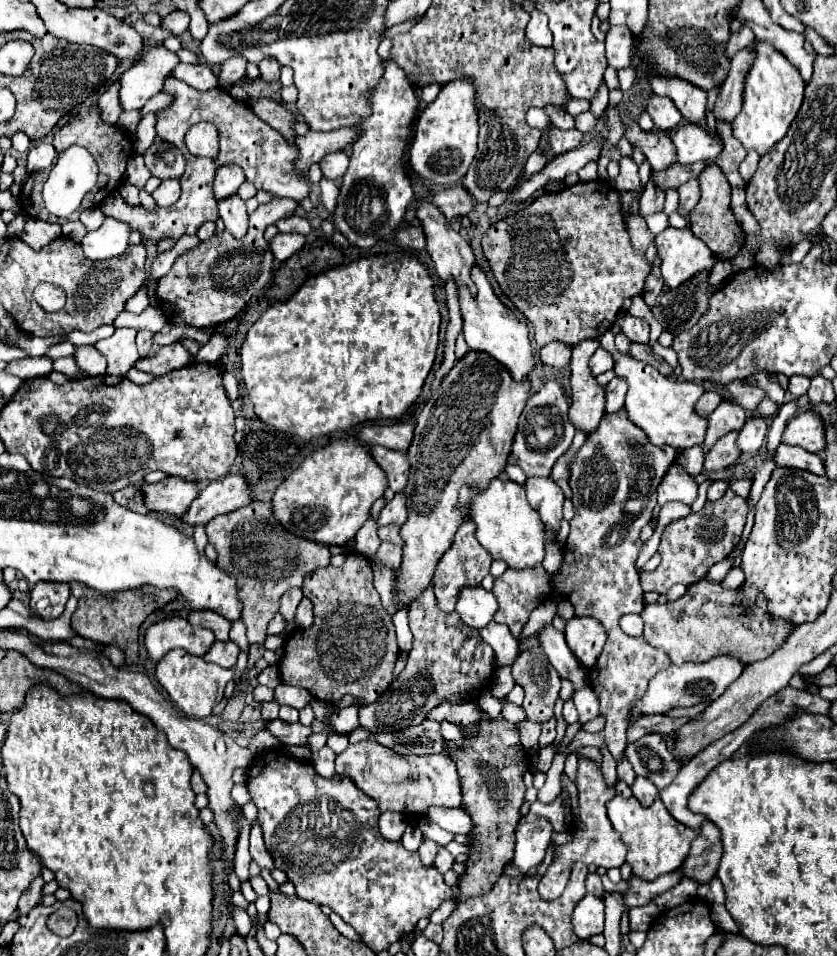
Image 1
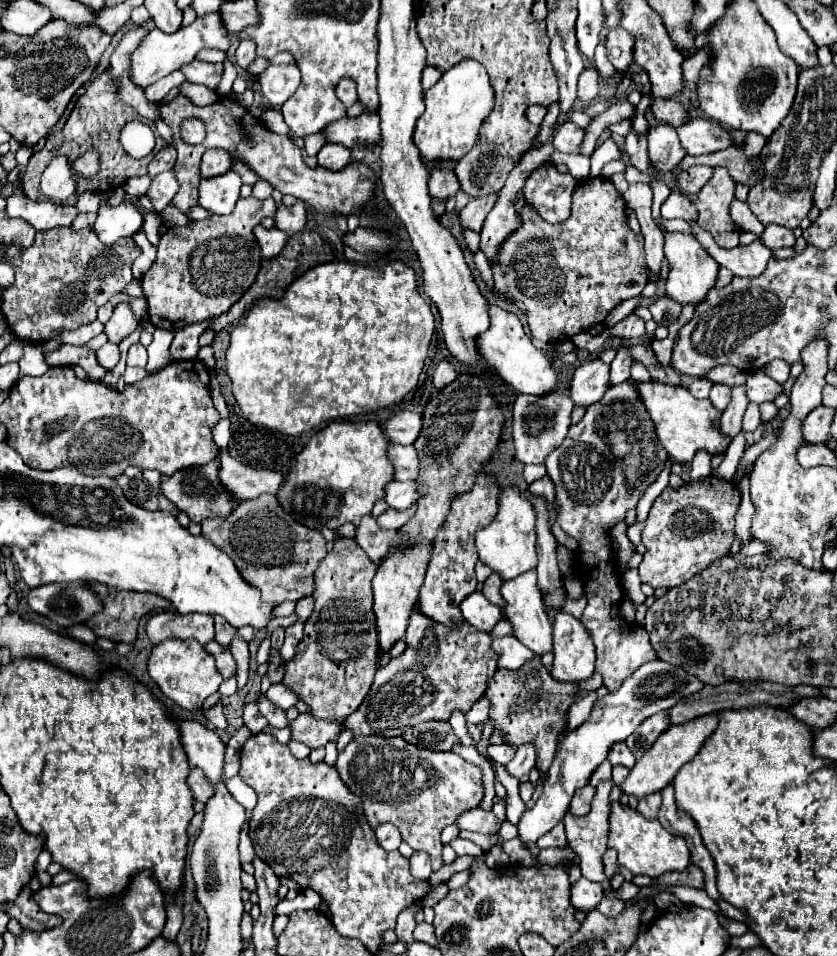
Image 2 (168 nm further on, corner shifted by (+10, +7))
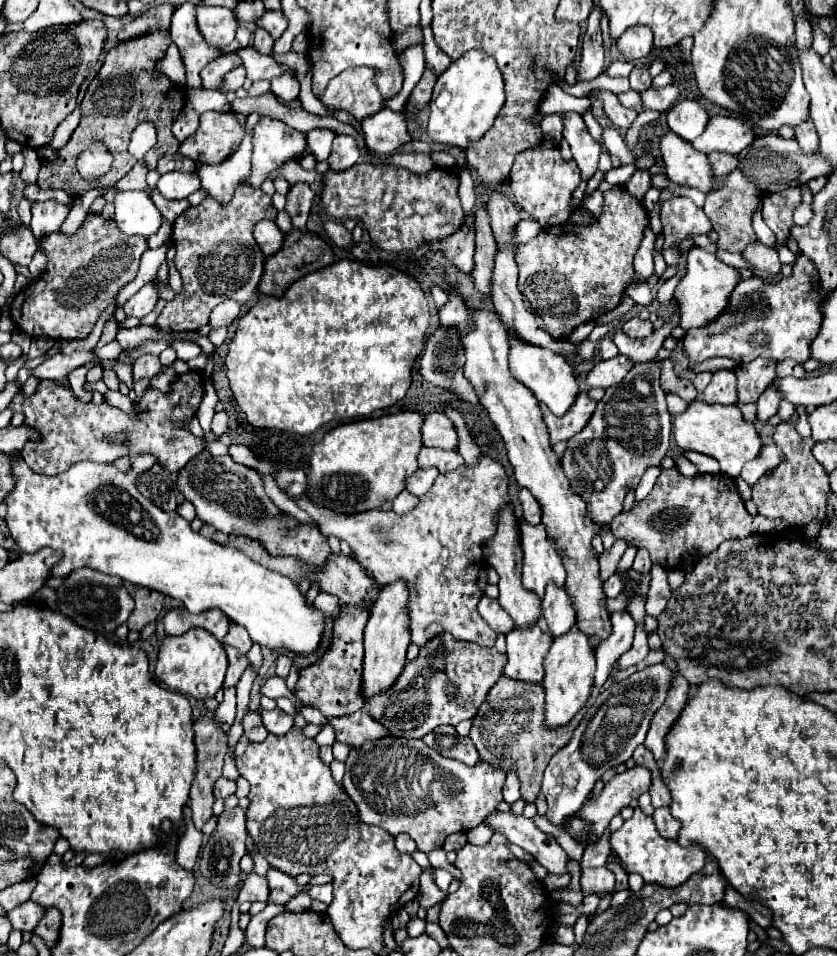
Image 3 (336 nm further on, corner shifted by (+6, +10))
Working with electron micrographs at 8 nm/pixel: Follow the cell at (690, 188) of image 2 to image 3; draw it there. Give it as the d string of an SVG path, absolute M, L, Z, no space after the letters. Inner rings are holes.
M710 154L710 164L716 176L728 176L732 170L738 168L738 156L736 154Z

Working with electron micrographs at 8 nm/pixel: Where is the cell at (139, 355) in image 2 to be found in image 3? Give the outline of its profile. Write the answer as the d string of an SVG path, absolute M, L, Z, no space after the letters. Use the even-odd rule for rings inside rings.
M140 356L134 364L132 364L132 378L134 382L142 380L142 378L154 378L160 372L162 364L158 360L158 356Z

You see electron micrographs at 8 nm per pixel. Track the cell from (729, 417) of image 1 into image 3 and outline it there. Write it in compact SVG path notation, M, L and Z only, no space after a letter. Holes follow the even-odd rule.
M716 370L712 376L712 382L706 386L700 400L710 404L722 404L722 406L736 404L738 402L736 374L732 370Z

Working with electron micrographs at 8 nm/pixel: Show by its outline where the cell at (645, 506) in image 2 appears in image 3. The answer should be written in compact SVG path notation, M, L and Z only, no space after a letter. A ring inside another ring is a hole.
M616 540L610 550L604 550L600 554L600 578L608 580L612 574L616 574L616 566L624 554L628 544L624 540Z

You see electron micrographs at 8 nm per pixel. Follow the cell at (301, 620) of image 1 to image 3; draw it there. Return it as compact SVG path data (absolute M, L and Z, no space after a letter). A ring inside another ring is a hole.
M320 592L314 600L314 606L320 608L322 612L330 614L332 618L336 618L340 614L340 604L338 604L338 598L332 596L332 594L326 594L326 592Z

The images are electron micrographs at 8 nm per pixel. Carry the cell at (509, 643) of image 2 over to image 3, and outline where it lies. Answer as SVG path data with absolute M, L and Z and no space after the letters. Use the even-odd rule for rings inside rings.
M538 626L526 630L514 628L506 634L508 664L504 674L514 680L542 684L544 680L544 656L552 646L552 638Z

